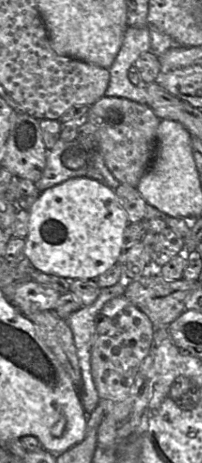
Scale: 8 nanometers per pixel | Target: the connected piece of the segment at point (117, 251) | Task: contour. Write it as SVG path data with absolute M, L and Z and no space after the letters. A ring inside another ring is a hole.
M90 177L70 178L41 192L32 206L25 255L32 268L66 279L96 279L118 263L129 224L115 190Z

